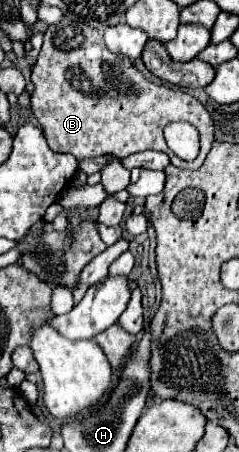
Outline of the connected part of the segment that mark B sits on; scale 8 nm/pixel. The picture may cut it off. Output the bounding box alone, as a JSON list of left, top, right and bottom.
[32,19,214,169]

